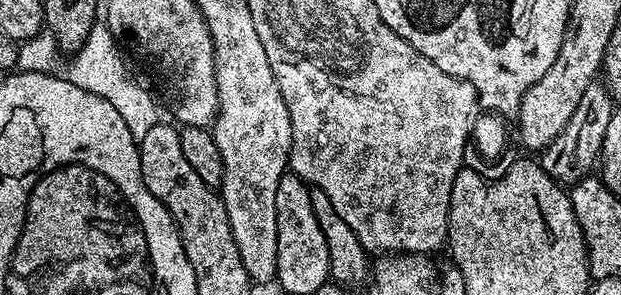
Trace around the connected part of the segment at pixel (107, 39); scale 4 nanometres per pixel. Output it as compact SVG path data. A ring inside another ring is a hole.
M95 23L88 39L73 54L74 57L66 65L64 76L67 81L76 83L76 87L84 87L84 91L92 91L92 95L100 95L100 99L108 99L116 111L120 111L124 123L128 123L128 131L132 131L135 141L139 142L148 135L151 127L160 124L158 117L158 105L154 97L130 74L122 53L118 50L119 38L113 29L109 29L105 23Z

